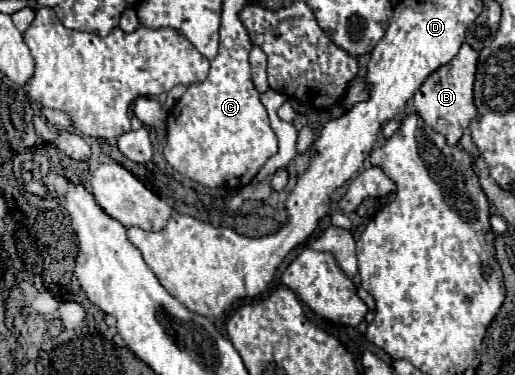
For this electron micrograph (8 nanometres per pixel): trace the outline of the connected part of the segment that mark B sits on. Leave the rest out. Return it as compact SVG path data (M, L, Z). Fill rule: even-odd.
M467 43L461 45L459 53L443 67L439 67L427 81L417 89L413 97L413 105L419 117L437 133L441 133L447 143L453 147L459 143L463 131L469 127L471 119L477 117L477 109L473 105L473 81L475 81L475 65L477 65L477 51Z

